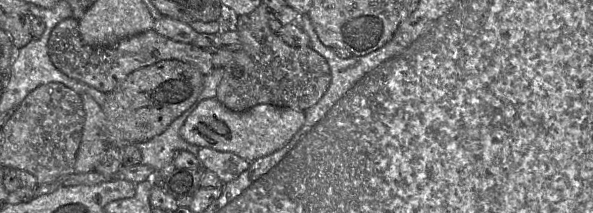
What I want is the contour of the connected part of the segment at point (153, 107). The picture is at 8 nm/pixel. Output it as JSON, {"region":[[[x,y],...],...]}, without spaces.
{"region":[[[164,60],[139,68],[106,94],[104,139],[107,146],[124,147],[146,142],[164,132],[196,101],[203,88],[204,75],[178,60]]]}

